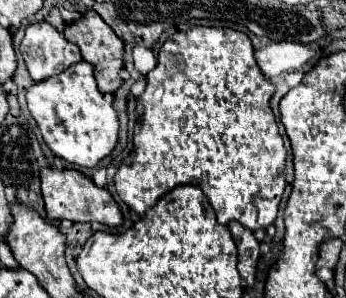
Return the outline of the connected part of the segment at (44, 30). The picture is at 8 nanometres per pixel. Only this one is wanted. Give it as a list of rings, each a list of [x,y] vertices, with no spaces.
[[[39,21],[27,27],[21,43],[21,55],[33,81],[59,75],[71,65],[83,61],[79,47],[69,43],[63,33],[59,33],[47,21]]]

